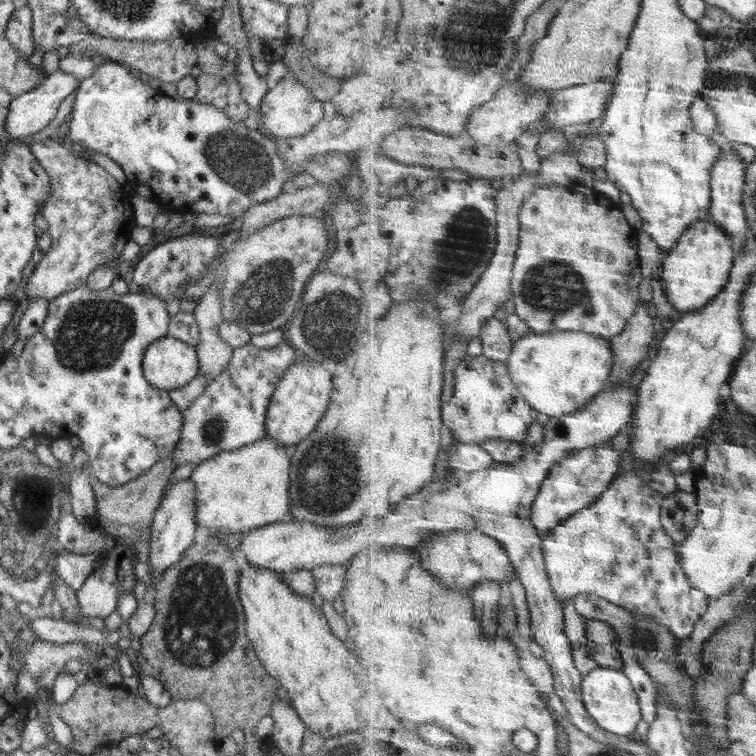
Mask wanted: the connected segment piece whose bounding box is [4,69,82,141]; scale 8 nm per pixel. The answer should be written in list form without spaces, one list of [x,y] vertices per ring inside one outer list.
[[[58,69],[56,72],[42,78],[40,85],[36,89],[12,98],[12,102],[8,106],[8,116],[4,120],[6,138],[26,141],[35,132],[44,130],[48,123],[52,122],[52,119],[56,116],[58,107],[65,101],[66,96],[77,92],[78,82],[82,82],[82,80]]]

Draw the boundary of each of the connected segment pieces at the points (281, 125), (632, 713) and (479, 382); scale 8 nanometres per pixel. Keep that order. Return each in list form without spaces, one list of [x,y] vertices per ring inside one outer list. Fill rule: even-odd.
[[[288,74],[271,85],[260,104],[260,110],[255,115],[260,123],[260,128],[272,138],[304,136],[312,130],[315,124],[329,115],[326,105],[318,100],[306,86],[304,86],[293,74]]]
[[[599,667],[590,672],[583,683],[583,697],[587,710],[600,726],[624,738],[636,737],[636,728],[644,720],[643,705],[632,680],[623,669]]]
[[[482,354],[480,356],[466,355],[455,368],[455,394],[451,401],[443,406],[443,417],[446,427],[454,431],[460,441],[468,444],[485,444],[488,440],[504,439],[514,442],[525,442],[530,432],[530,426],[538,420],[540,411],[536,410],[526,397],[520,393],[519,384],[512,378],[508,361],[497,361]]]

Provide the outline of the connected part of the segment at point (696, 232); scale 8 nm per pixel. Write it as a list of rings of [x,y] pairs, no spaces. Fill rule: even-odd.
[[[709,217],[692,225],[683,239],[680,240],[680,243],[670,254],[666,254],[663,257],[664,270],[660,276],[663,290],[668,295],[670,303],[676,309],[676,313],[683,316],[706,308],[718,295],[722,294],[724,287],[728,286],[728,283],[731,282],[731,274],[735,266],[737,252],[733,237],[728,233],[728,230]]]

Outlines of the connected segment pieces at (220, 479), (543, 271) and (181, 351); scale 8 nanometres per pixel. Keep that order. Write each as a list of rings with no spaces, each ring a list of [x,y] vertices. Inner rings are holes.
[[[266,436],[254,444],[220,452],[217,456],[198,463],[189,476],[196,485],[198,529],[218,533],[221,528],[229,528],[232,533],[244,534],[255,528],[289,519],[290,458],[286,449]]]
[[[576,184],[574,188],[570,186],[548,186],[547,188],[538,188],[535,194],[532,194],[525,200],[525,206],[521,209],[521,248],[518,250],[518,256],[514,269],[514,278],[512,282],[513,300],[515,302],[516,313],[528,323],[537,333],[547,333],[554,331],[584,331],[594,333],[607,339],[614,339],[618,335],[624,334],[624,329],[628,327],[628,323],[639,311],[639,305],[642,303],[643,296],[641,288],[643,286],[643,261],[640,256],[641,236],[634,232],[632,238],[620,238],[620,230],[616,230],[616,224],[622,224],[622,220],[626,220],[624,212],[620,210],[617,204],[612,202],[610,198],[595,192],[594,198],[582,195],[582,186]]]
[[[166,336],[148,345],[142,360],[143,375],[148,382],[160,389],[175,390],[199,373],[199,360],[194,347]]]

